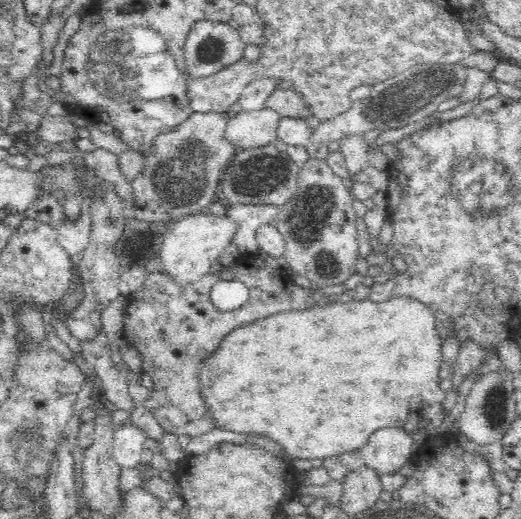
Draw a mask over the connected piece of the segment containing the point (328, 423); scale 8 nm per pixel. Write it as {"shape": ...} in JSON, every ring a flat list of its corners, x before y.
{"shape":[[399,297,377,305,371,301,353,299,347,303,330,303,326,305,316,304,309,309,280,312,261,321,253,321,243,327,230,329,221,339,215,351,200,361,197,367,197,382,199,382,200,400,206,407,210,416,210,423,215,429,231,431,247,437,267,437,275,441,283,449,288,459,322,459,339,457,342,453,359,450,365,445,365,437,373,433,373,429,379,429,381,425,401,425,407,431,428,431,431,423,439,421,439,417,445,411,446,392,440,389,439,371,443,363,441,345,438,343,438,335,434,331,433,313,424,304,409,298]]}

